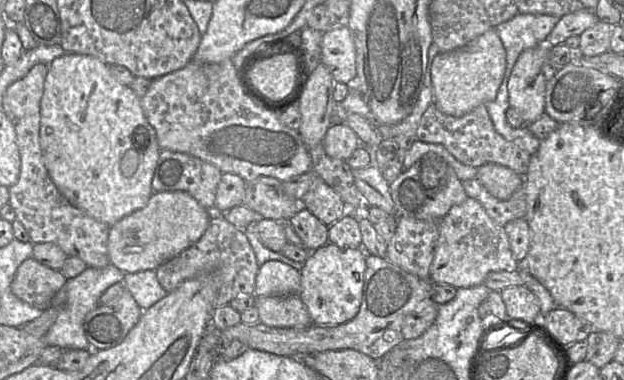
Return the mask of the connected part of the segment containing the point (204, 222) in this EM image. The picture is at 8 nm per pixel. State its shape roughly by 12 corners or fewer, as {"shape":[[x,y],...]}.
{"shape":[[153,193],[109,228],[110,264],[156,270],[194,245],[211,210]]}

